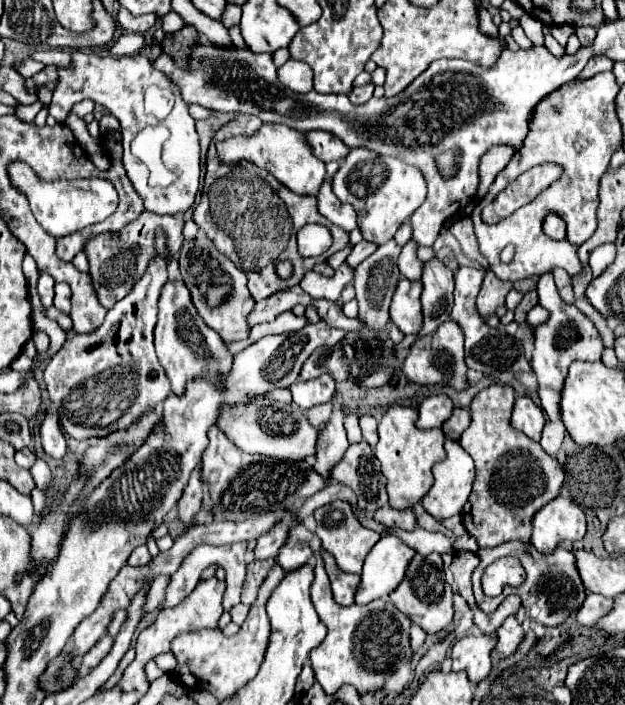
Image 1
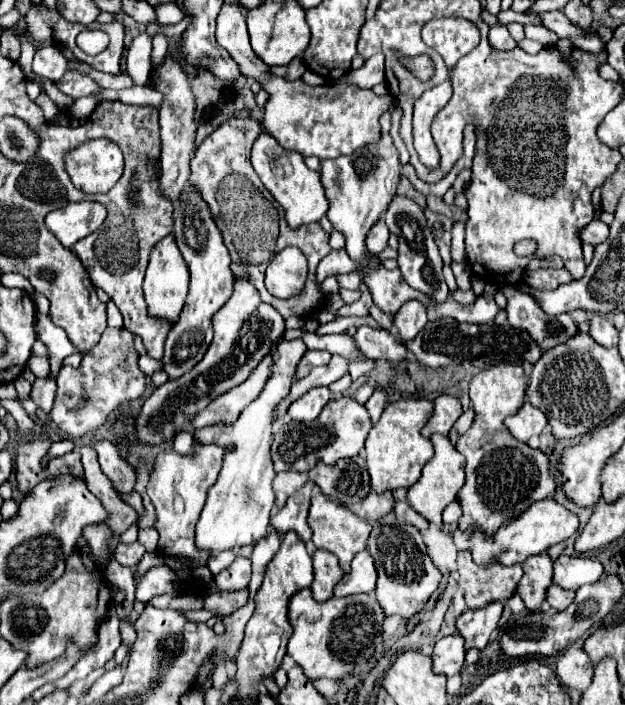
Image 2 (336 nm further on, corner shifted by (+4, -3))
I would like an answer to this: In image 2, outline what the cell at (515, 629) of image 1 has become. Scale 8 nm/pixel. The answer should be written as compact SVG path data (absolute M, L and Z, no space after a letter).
M492 602L478 610L466 610L456 620L456 628L466 640L466 650L470 650L470 648L482 650L488 646L492 632L498 628L502 608L504 606L500 602Z

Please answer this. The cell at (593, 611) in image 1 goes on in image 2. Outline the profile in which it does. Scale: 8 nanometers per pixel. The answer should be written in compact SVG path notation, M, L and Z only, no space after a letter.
M552 584L552 586L548 588L546 600L548 600L548 604L550 604L552 608L564 610L564 608L568 608L568 604L572 604L574 596L576 596L576 592L568 592L568 590L560 588L558 584Z

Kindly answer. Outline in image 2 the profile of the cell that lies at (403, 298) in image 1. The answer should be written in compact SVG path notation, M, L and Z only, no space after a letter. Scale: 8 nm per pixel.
M418 300L402 304L402 308L394 314L394 326L398 328L400 338L404 342L412 340L426 326L426 322L428 322L426 306L420 304Z

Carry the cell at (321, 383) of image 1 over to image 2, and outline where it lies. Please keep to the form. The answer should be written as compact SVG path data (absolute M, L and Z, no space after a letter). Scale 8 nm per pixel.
M326 386L312 388L290 404L288 414L292 420L298 420L298 422L316 420L318 414L322 412L322 408L328 404L328 400L330 400L330 390Z

